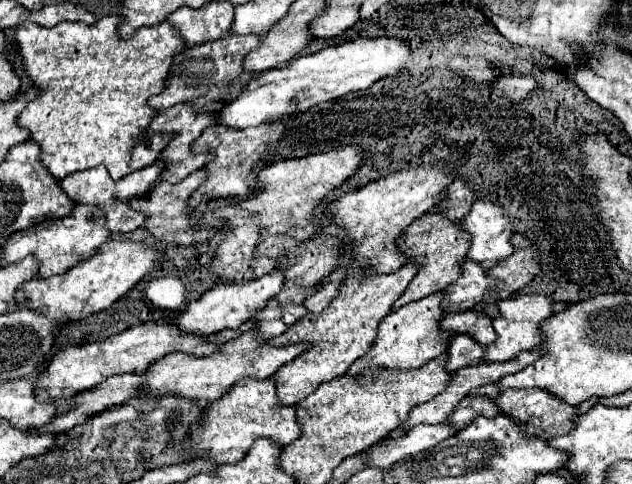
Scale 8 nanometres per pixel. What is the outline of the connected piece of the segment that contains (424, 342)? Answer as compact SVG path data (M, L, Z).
M443 293L429 295L425 299L413 301L403 305L397 311L391 311L391 315L385 315L379 323L379 333L369 349L367 355L359 357L347 371L347 375L361 375L367 367L393 367L393 369L415 369L425 365L427 361L435 359L443 351L447 351L453 335L443 335L439 331L439 319L443 319L443 309L439 307L443 303Z

